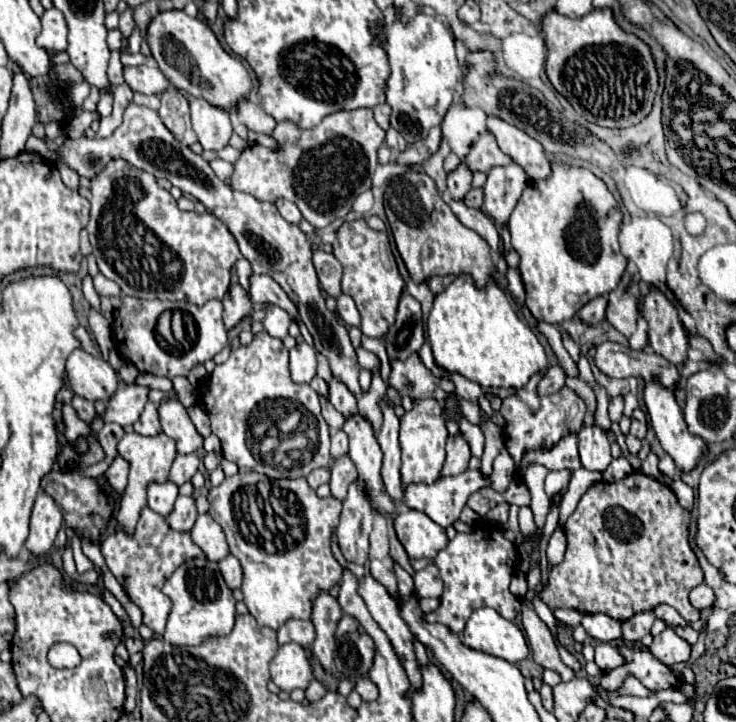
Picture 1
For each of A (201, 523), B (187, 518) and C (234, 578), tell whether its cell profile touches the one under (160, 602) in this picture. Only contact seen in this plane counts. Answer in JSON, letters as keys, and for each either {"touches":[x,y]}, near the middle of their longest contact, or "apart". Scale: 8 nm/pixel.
{"A":{"touches":[196,544]},"B":{"touches":[175,529]},"C":"apart"}

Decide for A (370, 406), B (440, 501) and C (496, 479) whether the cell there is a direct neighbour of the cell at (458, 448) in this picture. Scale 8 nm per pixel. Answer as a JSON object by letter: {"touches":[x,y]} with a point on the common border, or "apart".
{"A":"apart","B":{"touches":[454,475]},"C":"apart"}

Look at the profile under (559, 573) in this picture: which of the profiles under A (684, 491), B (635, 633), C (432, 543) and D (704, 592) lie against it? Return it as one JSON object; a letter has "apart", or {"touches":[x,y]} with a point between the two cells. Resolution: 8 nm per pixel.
{"A":{"touches":[677,499]},"B":{"touches":[636,614]},"C":"apart","D":{"touches":[690,600]}}

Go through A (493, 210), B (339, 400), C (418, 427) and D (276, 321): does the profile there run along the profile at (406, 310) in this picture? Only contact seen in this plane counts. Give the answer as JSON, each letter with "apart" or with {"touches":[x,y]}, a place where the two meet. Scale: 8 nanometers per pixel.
{"A":"apart","B":"apart","C":"apart","D":"apart"}

